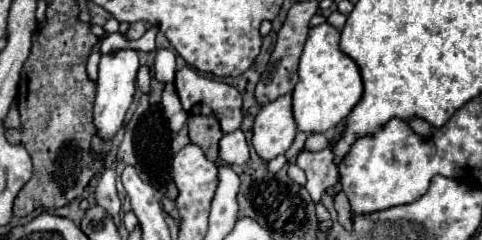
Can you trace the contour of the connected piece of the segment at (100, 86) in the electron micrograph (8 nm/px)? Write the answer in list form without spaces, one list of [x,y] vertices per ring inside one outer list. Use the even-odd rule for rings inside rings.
[[[117,49],[111,53],[105,53],[99,63],[99,79],[97,79],[97,99],[95,99],[95,111],[93,111],[93,121],[97,127],[97,133],[103,139],[113,137],[119,127],[123,125],[125,113],[133,101],[135,93],[135,79],[137,79],[137,69],[139,69],[139,57],[135,49]]]

